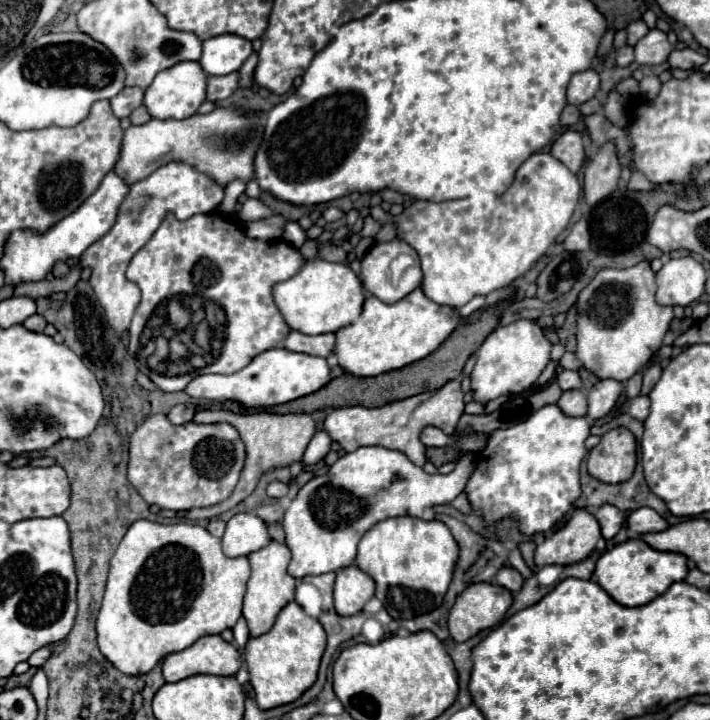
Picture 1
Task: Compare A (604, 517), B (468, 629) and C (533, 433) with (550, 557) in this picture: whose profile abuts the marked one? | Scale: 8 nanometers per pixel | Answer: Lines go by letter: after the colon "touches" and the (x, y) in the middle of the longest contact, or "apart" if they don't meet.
A: touches (598, 522)
B: apart
C: touches (553, 528)

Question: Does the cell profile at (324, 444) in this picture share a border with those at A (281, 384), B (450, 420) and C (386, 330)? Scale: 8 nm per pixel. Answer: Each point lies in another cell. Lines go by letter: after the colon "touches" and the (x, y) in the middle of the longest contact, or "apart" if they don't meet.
A: apart
B: touches (327, 432)
C: apart

